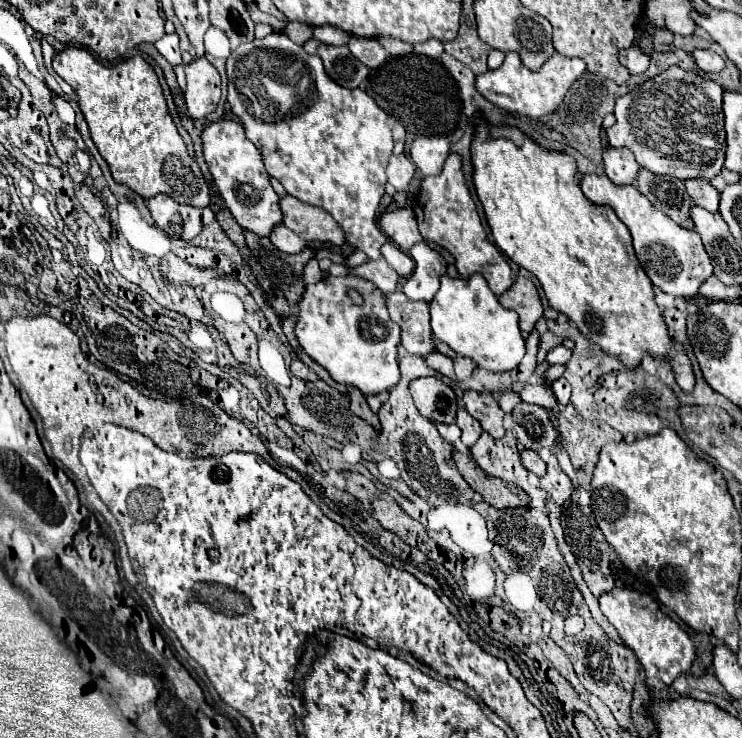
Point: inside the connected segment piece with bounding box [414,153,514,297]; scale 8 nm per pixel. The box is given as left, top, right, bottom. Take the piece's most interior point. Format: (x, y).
(446, 213)

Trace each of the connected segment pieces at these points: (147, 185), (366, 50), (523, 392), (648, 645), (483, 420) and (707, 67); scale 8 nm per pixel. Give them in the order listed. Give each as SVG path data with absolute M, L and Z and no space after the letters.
M66 47L54 55L52 67L76 91L92 141L118 183L130 187L138 195L158 195L162 191L172 195L178 203L194 207L208 205L210 191L202 171L186 153L184 139L172 123L158 75L141 56L104 67L88 49Z
M352 37L348 43L352 55L362 61L368 69L378 69L386 61L386 51L378 43L378 39L368 37Z
M544 361L544 367L542 367L542 369L540 369L540 365L537 366L535 370L535 379L530 380L532 385L522 385L522 389L518 391L518 395L520 395L522 401L536 403L536 405L540 405L540 407L544 407L544 409L548 409L548 407L552 407L552 405L558 405L558 401L556 401L552 389L550 389L550 387L538 385L541 383L541 377L537 379L537 375L546 369L546 363L547 362Z
M614 589L602 595L598 601L604 617L616 627L622 641L640 659L646 677L656 677L664 685L672 685L678 675L690 671L696 659L696 647L692 639L680 629L676 621L660 613L660 605L650 595L632 589Z
M464 391L462 397L464 409L476 417L486 433L490 433L494 439L500 439L504 435L504 411L500 409L498 401L492 397L492 393L478 393L478 391Z
M694 49L694 59L696 59L698 67L706 73L718 73L726 67L724 59L720 55L716 55L712 49Z

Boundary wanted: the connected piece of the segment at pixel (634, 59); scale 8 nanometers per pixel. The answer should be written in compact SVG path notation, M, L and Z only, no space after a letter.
M628 47L620 51L620 63L632 73L632 75L640 75L648 69L648 55L644 55L638 47Z

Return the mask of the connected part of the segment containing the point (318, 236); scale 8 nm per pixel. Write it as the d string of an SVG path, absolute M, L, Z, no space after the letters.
M284 197L280 201L284 225L306 241L328 241L332 245L344 245L346 235L338 223L320 207L304 205L294 197Z

